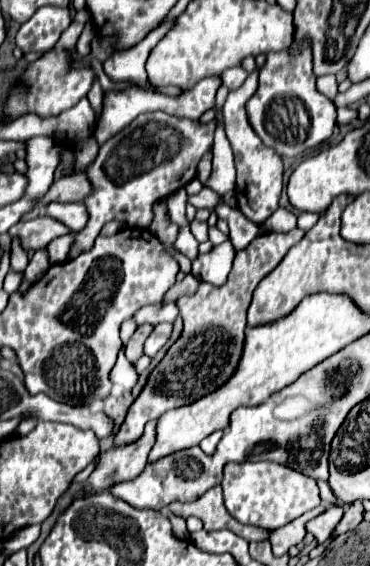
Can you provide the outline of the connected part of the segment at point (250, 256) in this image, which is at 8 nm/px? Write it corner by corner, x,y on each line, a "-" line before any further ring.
298,227
292,229
290,233
272,233
272,231
262,233
248,247
236,253
232,273
228,275
228,281
224,285
216,287
210,283
200,283
196,293
182,295
176,299
176,305
184,319
182,337
168,349
160,365
152,369
148,385
144,387
140,397
132,403
126,421
116,433
116,445
136,441
150,419
158,419
168,409
192,403
216,391
230,379
242,355
246,311
252,301
256,285
284,259
292,245
302,241
302,237
304,231

